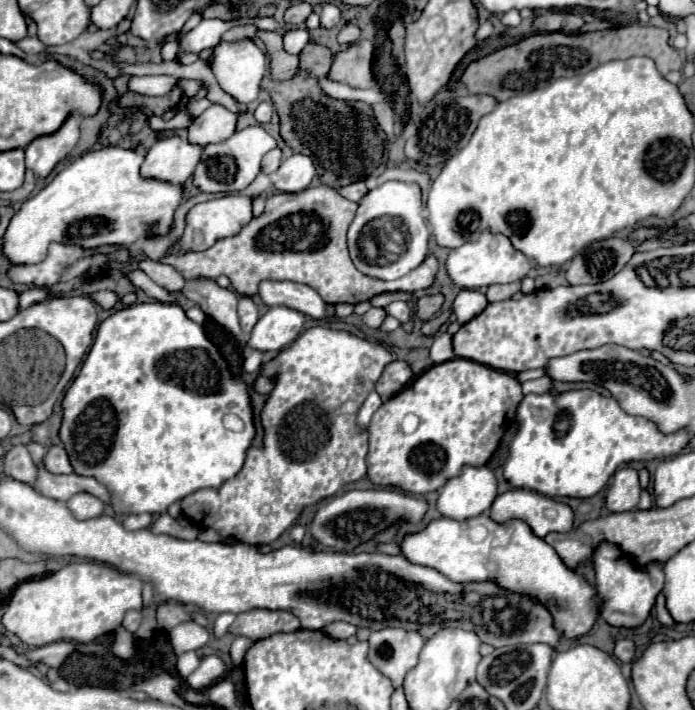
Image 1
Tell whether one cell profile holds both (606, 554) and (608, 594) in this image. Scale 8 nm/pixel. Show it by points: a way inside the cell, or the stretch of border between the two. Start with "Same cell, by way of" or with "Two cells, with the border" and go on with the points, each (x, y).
Same cell, by way of (599, 556)

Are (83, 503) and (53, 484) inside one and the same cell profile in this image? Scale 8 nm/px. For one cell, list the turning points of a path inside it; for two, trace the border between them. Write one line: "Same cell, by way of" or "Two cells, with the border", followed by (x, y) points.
Two cells, with the border (66, 502), (73, 495), (85, 492), (101, 499), (108, 506)

